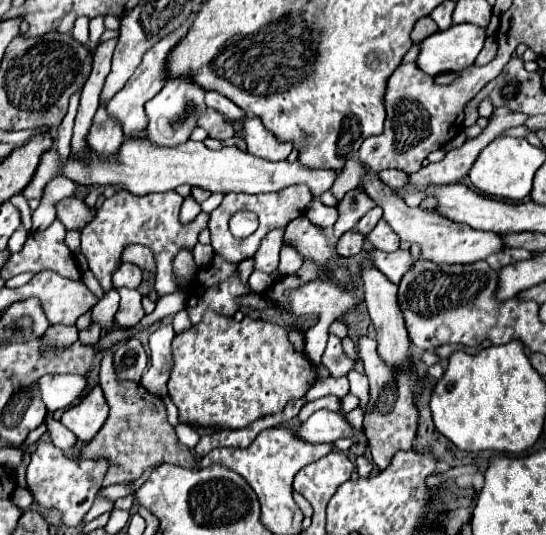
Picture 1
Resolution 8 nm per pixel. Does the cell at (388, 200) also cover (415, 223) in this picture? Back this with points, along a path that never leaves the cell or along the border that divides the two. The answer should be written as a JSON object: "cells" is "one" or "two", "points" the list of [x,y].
{"cells":"one","points":[[400,214]]}

